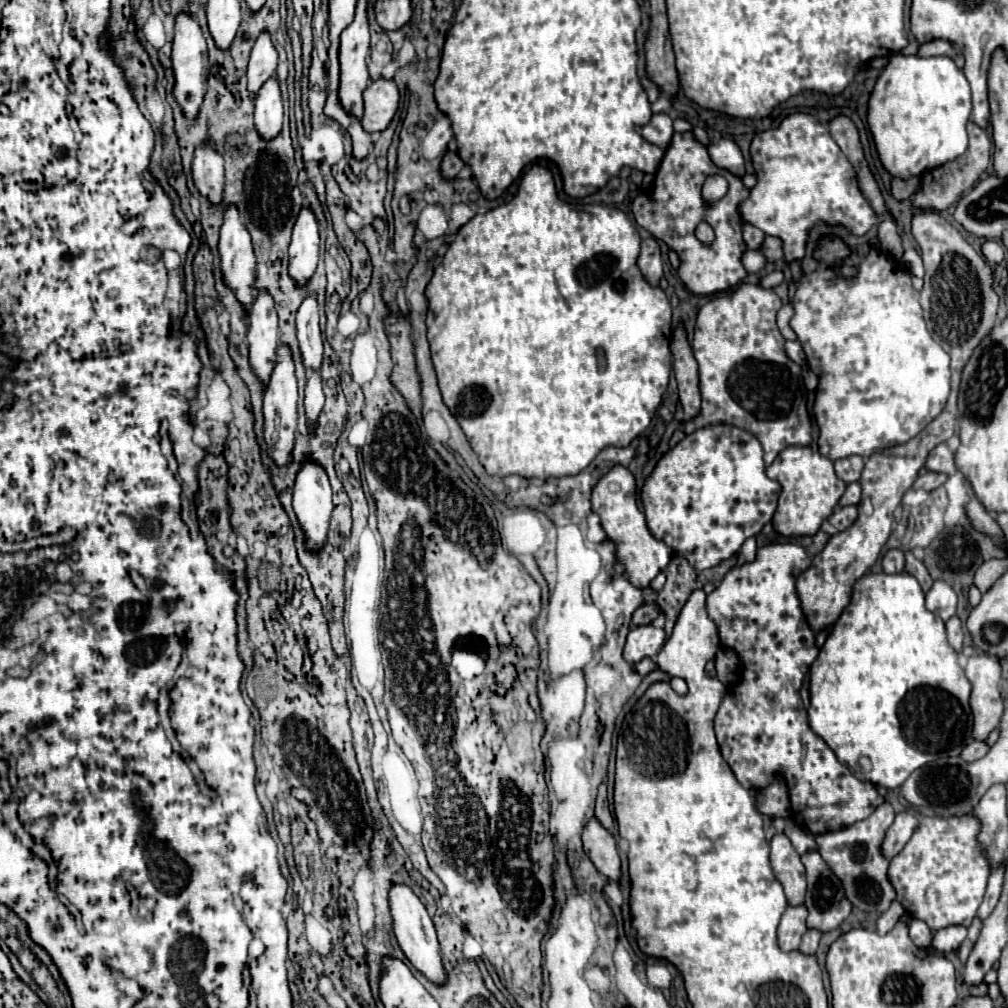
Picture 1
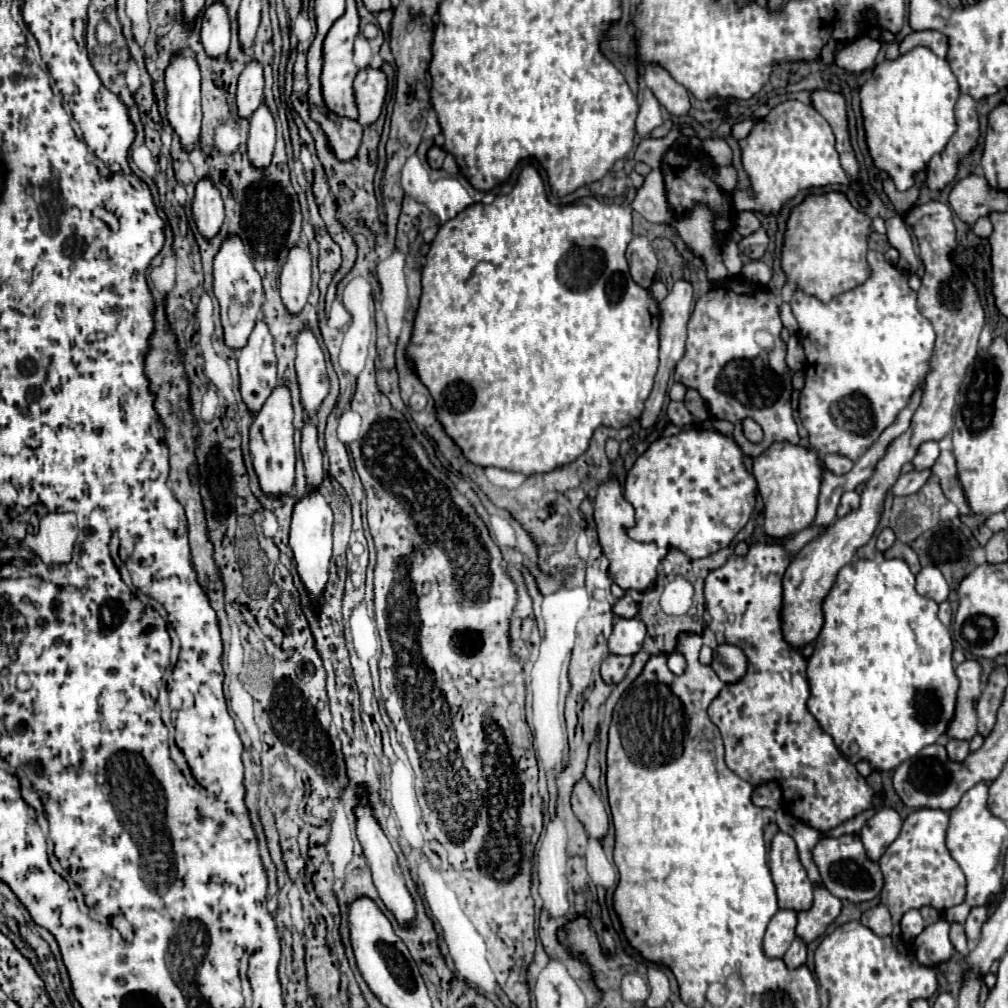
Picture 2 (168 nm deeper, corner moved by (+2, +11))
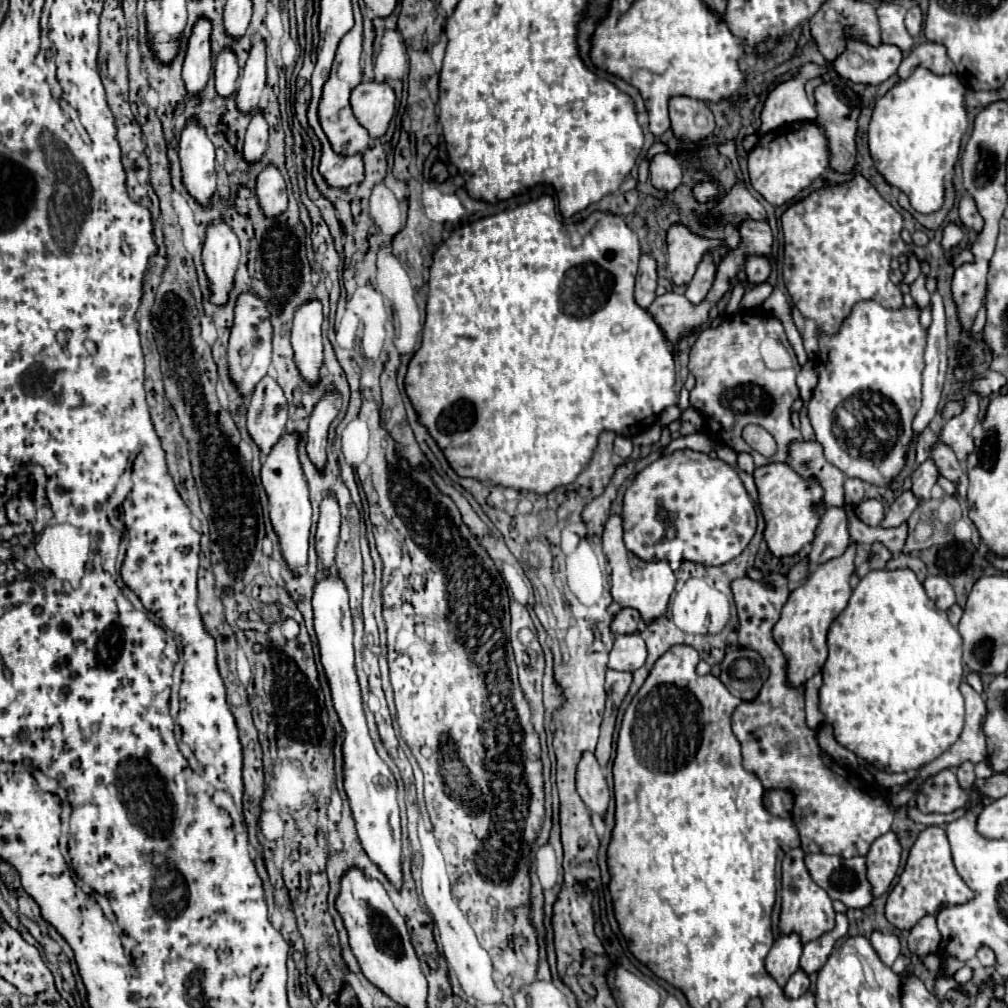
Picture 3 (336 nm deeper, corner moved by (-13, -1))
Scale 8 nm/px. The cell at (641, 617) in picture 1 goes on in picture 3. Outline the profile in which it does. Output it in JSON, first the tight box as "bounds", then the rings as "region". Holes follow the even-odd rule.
{"bounds":[611,609,639,635],"region":[[[621,609],[613,621],[611,621],[611,631],[621,635],[621,633],[635,633],[637,623],[639,623],[639,613],[635,609]]]}

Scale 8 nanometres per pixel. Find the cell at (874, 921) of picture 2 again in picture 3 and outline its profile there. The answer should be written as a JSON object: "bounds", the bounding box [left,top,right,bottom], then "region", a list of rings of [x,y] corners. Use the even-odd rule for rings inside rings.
{"bounds":[871,931,899,967],"region":[[[875,931],[871,935],[871,945],[887,967],[891,967],[893,961],[899,957],[899,939],[895,935],[883,935],[883,933]]]}

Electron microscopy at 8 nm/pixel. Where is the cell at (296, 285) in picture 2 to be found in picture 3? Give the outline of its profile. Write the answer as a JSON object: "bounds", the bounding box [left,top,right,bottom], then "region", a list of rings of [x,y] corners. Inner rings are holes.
{"bounds":[291,301,323,385],"region":[[[309,301],[301,305],[293,319],[291,347],[295,353],[295,365],[307,385],[317,385],[323,369],[323,345],[321,345],[321,303]]]}

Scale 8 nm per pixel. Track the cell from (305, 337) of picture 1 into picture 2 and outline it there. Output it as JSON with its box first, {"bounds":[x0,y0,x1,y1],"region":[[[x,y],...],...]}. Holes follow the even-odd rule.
{"bounds":[296,325,328,415],"region":[[[304,325],[296,337],[296,373],[300,383],[302,403],[306,415],[316,415],[316,409],[328,395],[328,375],[324,353],[314,337],[314,333]]]}

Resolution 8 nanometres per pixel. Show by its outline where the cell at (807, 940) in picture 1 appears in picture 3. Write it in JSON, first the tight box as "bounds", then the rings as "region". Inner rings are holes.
{"bounds":[783,971,811,999],"region":[[[797,971],[797,973],[793,973],[793,975],[791,975],[791,979],[787,981],[787,985],[783,987],[785,997],[787,997],[787,999],[801,997],[801,995],[809,989],[809,985],[811,985],[809,977],[807,977],[803,971]]]}

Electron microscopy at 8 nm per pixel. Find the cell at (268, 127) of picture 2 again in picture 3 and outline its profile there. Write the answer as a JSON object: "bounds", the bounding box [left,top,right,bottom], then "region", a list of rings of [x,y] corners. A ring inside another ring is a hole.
{"bounds":[257,165,287,217],"region":[[[267,165],[257,177],[257,199],[265,217],[277,217],[287,209],[285,181],[273,165]]]}

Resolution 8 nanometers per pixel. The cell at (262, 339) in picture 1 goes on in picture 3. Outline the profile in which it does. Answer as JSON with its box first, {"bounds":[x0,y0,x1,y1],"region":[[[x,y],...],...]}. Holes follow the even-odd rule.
{"bounds":[247,377,285,455],"region":[[[263,377],[251,397],[247,411],[247,431],[263,455],[267,455],[279,443],[279,437],[285,431],[285,421],[285,395],[271,377]]]}

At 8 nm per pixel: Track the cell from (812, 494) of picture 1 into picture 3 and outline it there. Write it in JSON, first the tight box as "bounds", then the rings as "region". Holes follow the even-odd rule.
{"bounds":[753,463,823,557],"region":[[[771,463],[765,467],[757,467],[753,471],[753,479],[759,493],[759,505],[765,519],[763,539],[769,551],[775,557],[795,555],[799,549],[809,545],[815,537],[815,529],[823,511],[823,489],[817,481],[803,481],[787,463]],[[813,503],[819,505],[819,511],[813,509]]]}

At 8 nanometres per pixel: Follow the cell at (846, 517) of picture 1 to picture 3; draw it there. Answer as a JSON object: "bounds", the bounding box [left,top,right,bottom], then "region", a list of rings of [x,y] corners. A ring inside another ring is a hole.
{"bounds":[857,499,885,527],"region":[[[867,499],[867,501],[861,501],[861,505],[857,507],[857,517],[869,525],[869,527],[877,527],[885,515],[883,511],[883,505],[877,501],[877,499]]]}

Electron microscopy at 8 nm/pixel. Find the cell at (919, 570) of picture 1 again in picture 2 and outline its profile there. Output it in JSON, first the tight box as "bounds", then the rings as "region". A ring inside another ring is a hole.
{"bounds":[884,541,920,575],"region":[[[896,541],[886,553],[884,557],[898,557],[898,559],[904,559],[908,563],[908,567],[912,569],[912,573],[916,575],[920,571],[920,563],[918,563],[918,555],[914,553],[914,549],[902,541]]]}

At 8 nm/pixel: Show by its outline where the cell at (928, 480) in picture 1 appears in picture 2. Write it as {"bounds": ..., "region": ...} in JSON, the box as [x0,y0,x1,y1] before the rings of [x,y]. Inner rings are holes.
{"bounds":[892,469,932,495],"region":[[[930,469],[904,473],[904,475],[900,475],[898,481],[894,483],[892,491],[894,491],[894,495],[912,495],[912,493],[916,493],[916,491],[918,491],[926,481],[928,481],[930,475],[932,475]]]}

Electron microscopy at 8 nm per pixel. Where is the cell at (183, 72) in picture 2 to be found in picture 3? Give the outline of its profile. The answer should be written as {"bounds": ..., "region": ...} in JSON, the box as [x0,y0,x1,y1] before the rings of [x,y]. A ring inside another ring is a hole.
{"bounds":[179,121,215,205],"region":[[[197,121],[187,123],[181,133],[179,159],[187,193],[199,205],[207,205],[215,195],[215,147]]]}

